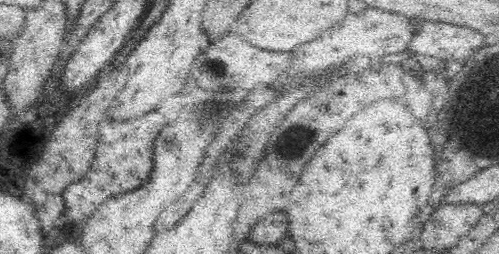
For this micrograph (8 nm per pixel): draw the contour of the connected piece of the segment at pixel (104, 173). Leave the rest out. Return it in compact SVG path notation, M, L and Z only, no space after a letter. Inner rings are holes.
M150 112L130 122L104 120L100 128L100 146L96 154L100 158L93 159L86 177L64 188L62 196L66 205L66 216L74 223L78 220L86 220L110 196L132 192L138 186L146 184L154 168L154 140L158 138L162 126L166 126L166 120L158 112ZM106 156L110 156L110 160Z

